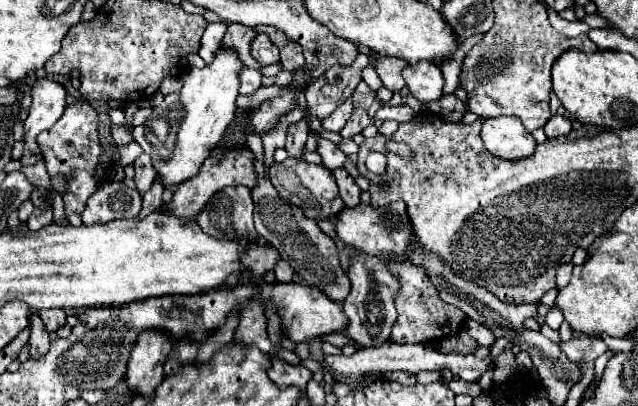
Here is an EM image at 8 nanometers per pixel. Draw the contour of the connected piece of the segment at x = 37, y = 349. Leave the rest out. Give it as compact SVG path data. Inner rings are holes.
M32 314L30 326L32 326L30 342L28 342L30 344L30 358L42 358L50 348L50 338L48 338L46 330L42 330L42 320L38 318L38 314Z

